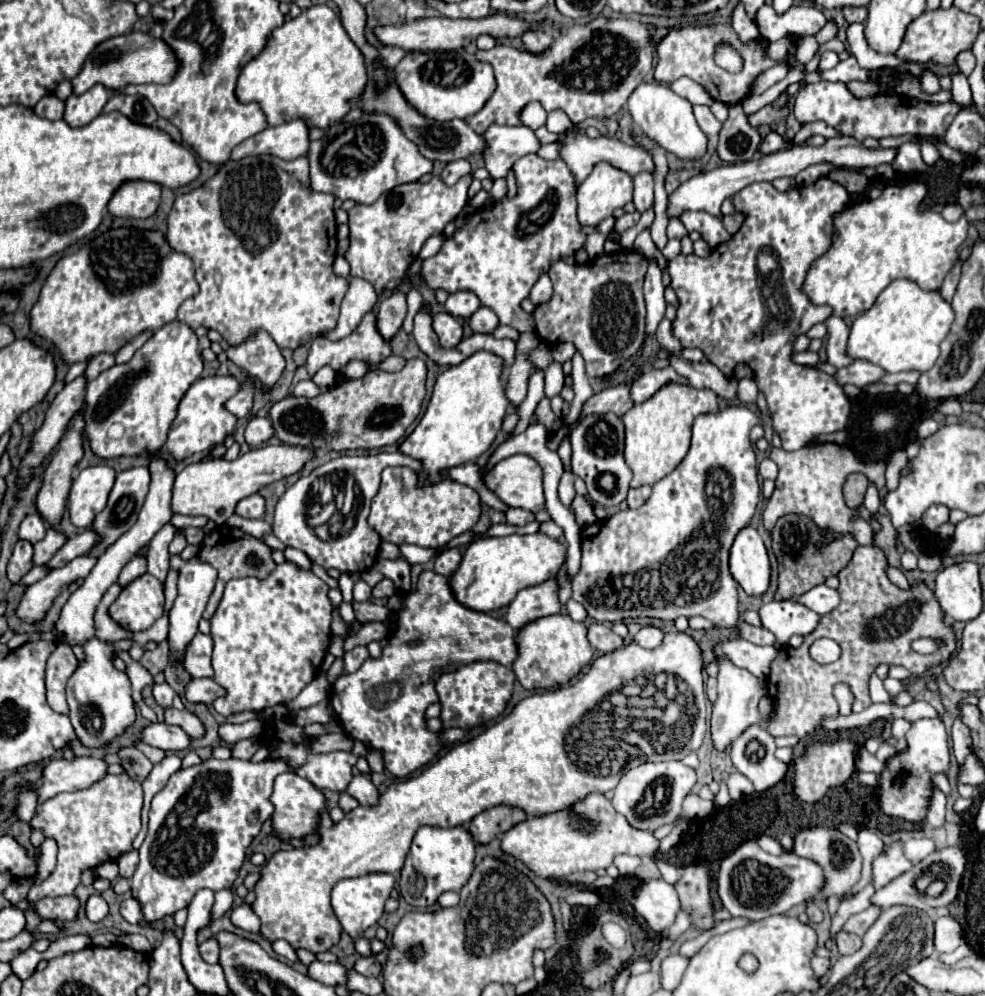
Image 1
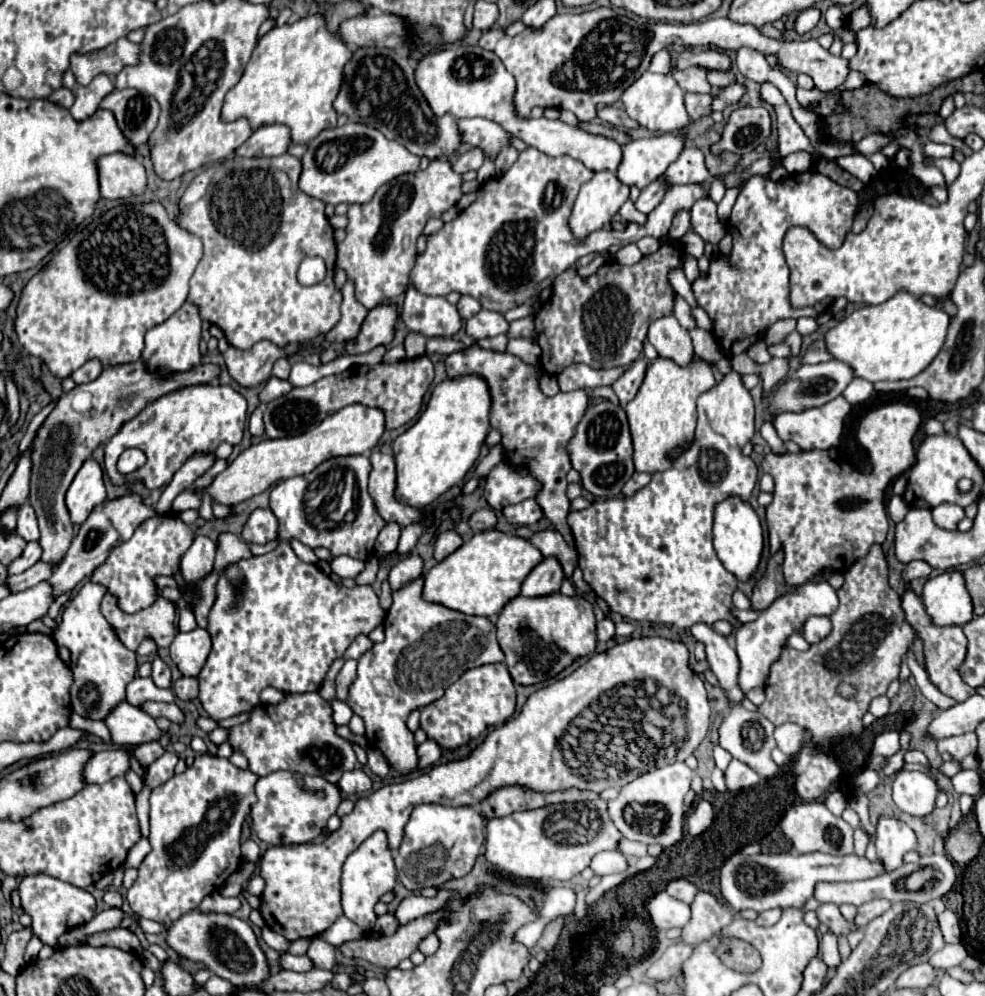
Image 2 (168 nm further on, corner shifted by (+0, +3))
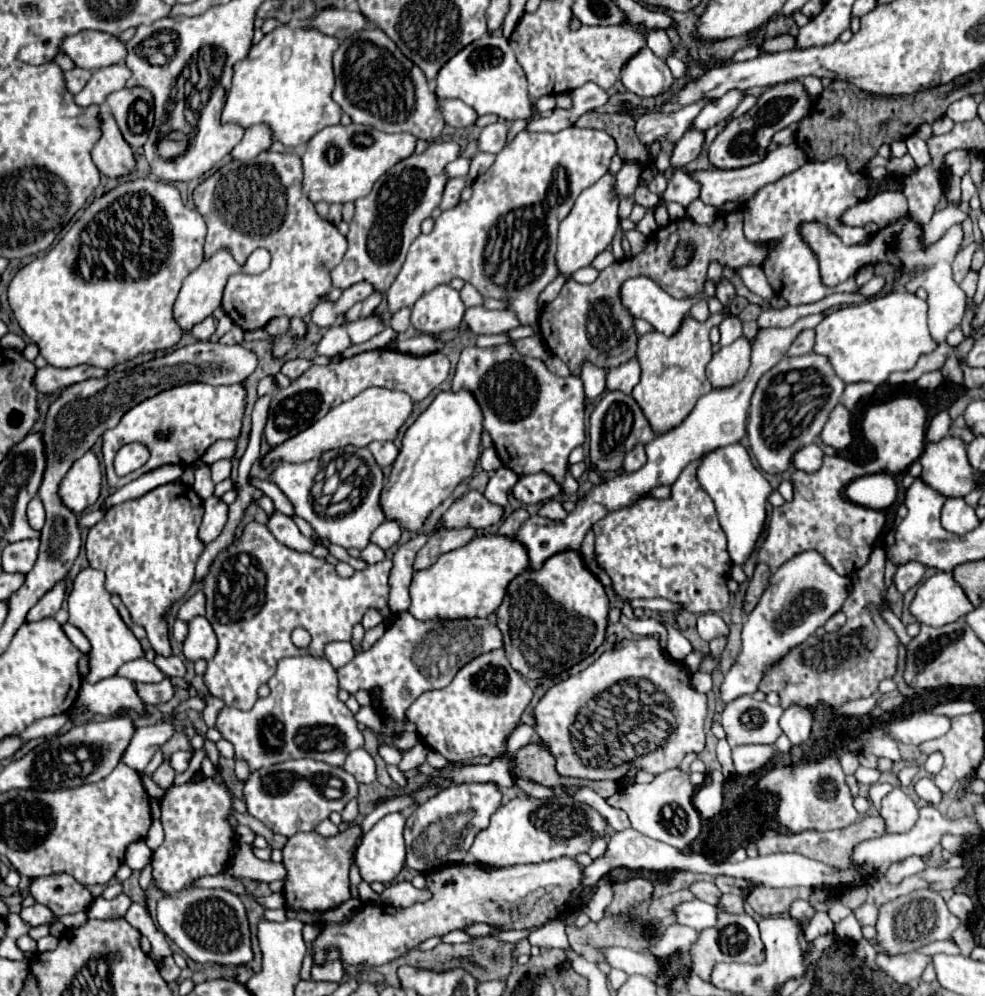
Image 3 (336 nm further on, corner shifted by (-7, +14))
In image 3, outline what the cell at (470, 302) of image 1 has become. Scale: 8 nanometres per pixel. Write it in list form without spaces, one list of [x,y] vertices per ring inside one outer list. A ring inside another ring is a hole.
[[[465,284],[463,290],[461,290],[461,300],[465,302],[465,306],[481,306],[483,304],[483,296],[481,292],[471,286],[471,284]]]

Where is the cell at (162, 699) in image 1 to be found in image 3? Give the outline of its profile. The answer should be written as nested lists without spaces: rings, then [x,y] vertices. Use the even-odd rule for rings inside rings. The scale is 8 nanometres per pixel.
[[[165,484],[137,500],[111,506],[105,518],[89,530],[87,558],[91,568],[105,572],[105,588],[117,594],[131,612],[135,624],[147,630],[147,638],[159,656],[171,656],[169,628],[161,618],[193,584],[195,564],[205,546],[197,538],[203,518],[203,500],[187,484]]]

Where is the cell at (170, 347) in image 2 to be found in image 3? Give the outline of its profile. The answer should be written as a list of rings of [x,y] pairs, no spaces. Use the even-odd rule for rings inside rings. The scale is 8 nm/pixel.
[[[219,250],[215,256],[211,256],[209,260],[205,260],[197,270],[193,270],[181,292],[179,292],[179,298],[175,302],[175,308],[173,308],[173,316],[175,316],[175,322],[179,324],[179,328],[183,332],[191,332],[193,326],[197,326],[199,322],[203,322],[207,316],[213,314],[215,308],[219,308],[221,304],[221,296],[223,296],[223,288],[225,288],[225,282],[231,274],[239,272],[239,264],[231,258],[231,254],[227,250]]]

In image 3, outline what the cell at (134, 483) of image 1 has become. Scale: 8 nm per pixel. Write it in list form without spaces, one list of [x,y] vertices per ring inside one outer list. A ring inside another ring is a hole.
[[[61,580],[59,584],[55,584],[55,588],[51,588],[51,592],[47,592],[27,614],[27,622],[37,622],[49,616],[55,616],[55,612],[61,608],[63,598],[65,598],[65,580]]]

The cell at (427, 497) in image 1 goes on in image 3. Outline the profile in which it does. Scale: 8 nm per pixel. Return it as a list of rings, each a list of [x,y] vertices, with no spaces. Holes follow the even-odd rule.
[[[371,442],[369,450],[381,468],[391,466],[397,458],[397,446],[393,442]]]

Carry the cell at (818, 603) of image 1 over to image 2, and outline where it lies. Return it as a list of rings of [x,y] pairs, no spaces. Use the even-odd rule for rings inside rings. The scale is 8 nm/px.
[[[814,581],[798,585],[792,593],[780,595],[768,609],[760,611],[758,619],[752,623],[744,623],[736,631],[736,653],[740,659],[740,675],[738,675],[738,687],[742,693],[748,693],[750,689],[764,687],[772,663],[780,657],[782,649],[786,647],[786,639],[794,633],[802,633],[802,625],[812,615],[832,615],[838,609],[838,597],[836,591],[828,585],[828,581]]]

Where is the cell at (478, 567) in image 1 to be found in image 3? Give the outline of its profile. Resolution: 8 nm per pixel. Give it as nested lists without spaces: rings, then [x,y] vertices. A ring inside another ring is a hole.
[[[501,534],[475,536],[463,548],[457,548],[439,556],[439,560],[431,568],[421,570],[413,576],[413,582],[409,588],[409,594],[411,594],[409,612],[423,622],[435,620],[435,618],[485,618],[491,612],[495,612],[499,604],[503,602],[503,592],[507,590],[507,584],[515,576],[519,576],[523,568],[529,568],[529,566],[531,564],[527,560],[527,548],[523,548],[523,544],[515,544],[511,536],[501,536]]]

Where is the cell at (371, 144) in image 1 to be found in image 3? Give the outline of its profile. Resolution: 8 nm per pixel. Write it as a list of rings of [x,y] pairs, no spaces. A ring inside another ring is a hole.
[[[337,124],[323,128],[309,142],[303,160],[303,190],[311,202],[355,202],[371,192],[375,180],[393,168],[399,160],[415,154],[417,138],[411,134],[387,134],[371,126]]]

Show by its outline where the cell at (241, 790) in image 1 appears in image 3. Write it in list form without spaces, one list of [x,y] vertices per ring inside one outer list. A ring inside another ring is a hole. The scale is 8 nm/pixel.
[[[203,776],[199,782],[185,782],[185,784],[171,784],[171,788],[165,790],[161,802],[161,824],[165,830],[165,840],[163,844],[153,852],[153,884],[157,890],[161,890],[163,894],[177,894],[189,886],[193,886],[195,880],[203,878],[203,876],[215,876],[215,874],[223,874],[231,864],[231,854],[233,848],[237,844],[235,830],[229,824],[229,816],[233,814],[233,792],[227,786],[227,782],[217,784],[211,776]]]

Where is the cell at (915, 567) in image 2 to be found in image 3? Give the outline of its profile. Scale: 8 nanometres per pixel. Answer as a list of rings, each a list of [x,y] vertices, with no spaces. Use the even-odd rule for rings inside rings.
[[[907,562],[907,564],[901,564],[897,568],[897,574],[895,574],[895,584],[897,584],[897,590],[899,592],[907,592],[911,586],[915,586],[925,574],[925,566],[919,564],[919,562]]]

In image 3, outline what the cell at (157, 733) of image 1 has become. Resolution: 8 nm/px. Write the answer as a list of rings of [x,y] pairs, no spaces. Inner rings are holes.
[[[113,676],[97,684],[83,684],[75,706],[79,704],[87,706],[87,710],[91,710],[93,714],[101,714],[105,718],[111,718],[119,710],[141,710],[141,716],[147,714],[143,700],[139,700],[139,694],[135,692],[135,684],[121,676]]]

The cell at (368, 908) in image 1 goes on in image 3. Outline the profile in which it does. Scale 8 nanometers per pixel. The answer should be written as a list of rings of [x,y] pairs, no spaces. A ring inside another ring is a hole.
[[[387,814],[361,840],[357,868],[365,882],[393,882],[405,864],[405,816]]]

